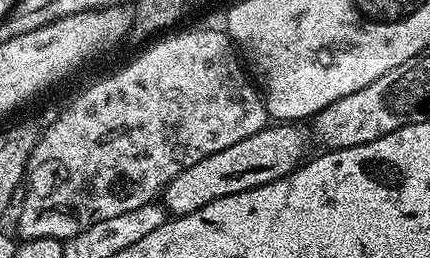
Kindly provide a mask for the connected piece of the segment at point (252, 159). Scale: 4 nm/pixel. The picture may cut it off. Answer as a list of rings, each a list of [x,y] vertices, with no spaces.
[[[292,121],[263,127],[254,133],[254,137],[246,137],[238,141],[238,145],[230,145],[230,149],[222,149],[219,153],[210,153],[210,157],[202,157],[202,161],[190,165],[190,169],[182,169],[182,173],[164,187],[163,206],[169,216],[185,215],[202,209],[202,205],[210,205],[210,201],[218,201],[218,197],[230,197],[234,193],[278,181],[309,158],[308,139],[310,143],[309,128]]]

